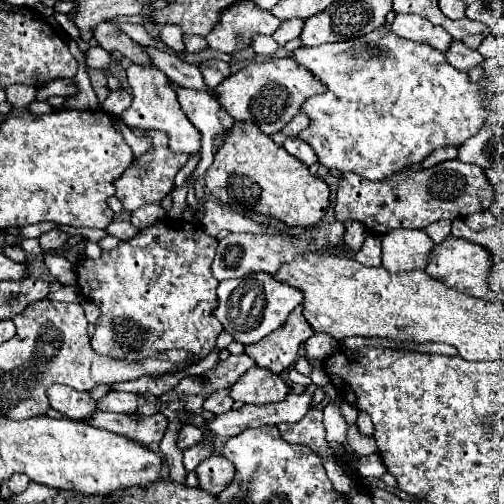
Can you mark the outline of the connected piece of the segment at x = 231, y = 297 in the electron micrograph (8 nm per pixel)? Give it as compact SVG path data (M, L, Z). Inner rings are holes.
M256 271L248 273L238 279L228 279L218 285L218 299L220 305L214 311L216 319L222 323L226 331L234 335L236 341L244 345L258 343L278 327L282 327L288 319L288 315L304 303L304 293L288 283L280 283L272 273Z

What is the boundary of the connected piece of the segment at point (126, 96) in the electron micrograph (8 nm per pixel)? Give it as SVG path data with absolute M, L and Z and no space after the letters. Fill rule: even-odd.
M116 89L116 91L110 91L108 99L102 103L102 109L112 115L120 115L124 109L130 107L130 101L132 101L132 95L126 89Z

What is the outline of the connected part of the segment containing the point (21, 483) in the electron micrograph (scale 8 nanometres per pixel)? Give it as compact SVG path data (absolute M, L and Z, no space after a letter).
M14 473L14 475L8 479L8 487L10 487L12 493L20 493L20 491L26 489L28 481L30 481L28 475L24 475L24 473Z

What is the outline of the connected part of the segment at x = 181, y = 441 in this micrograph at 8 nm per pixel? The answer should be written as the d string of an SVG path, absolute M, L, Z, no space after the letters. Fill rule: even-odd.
M182 425L180 431L178 431L176 445L178 445L178 449L186 451L188 447L196 445L200 439L202 439L202 431L198 427L194 427L194 425Z

